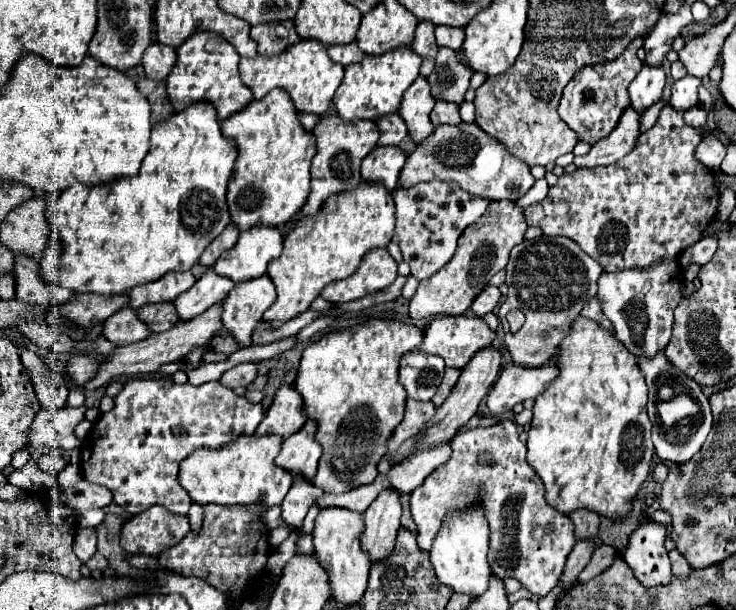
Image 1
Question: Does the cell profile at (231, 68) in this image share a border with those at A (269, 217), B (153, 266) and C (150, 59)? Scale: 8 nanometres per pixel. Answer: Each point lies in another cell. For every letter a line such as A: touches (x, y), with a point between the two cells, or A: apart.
A: touches (236, 111)
B: touches (199, 101)
C: touches (173, 65)

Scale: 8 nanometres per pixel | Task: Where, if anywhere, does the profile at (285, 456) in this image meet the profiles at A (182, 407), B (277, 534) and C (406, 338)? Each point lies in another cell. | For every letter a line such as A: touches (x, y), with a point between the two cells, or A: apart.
A: apart
B: apart
C: touches (318, 443)

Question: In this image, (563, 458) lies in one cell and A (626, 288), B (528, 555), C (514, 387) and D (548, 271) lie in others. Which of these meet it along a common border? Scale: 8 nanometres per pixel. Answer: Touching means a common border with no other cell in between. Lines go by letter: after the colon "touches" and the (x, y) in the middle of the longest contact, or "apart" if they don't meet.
A: touches (624, 345)
B: touches (542, 483)
C: touches (552, 380)
D: touches (562, 337)

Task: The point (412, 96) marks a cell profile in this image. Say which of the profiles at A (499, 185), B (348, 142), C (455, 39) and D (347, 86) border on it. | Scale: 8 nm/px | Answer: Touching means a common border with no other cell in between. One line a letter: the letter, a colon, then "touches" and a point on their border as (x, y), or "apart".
A: touches (426, 136)
B: apart
C: apart
D: touches (405, 91)

